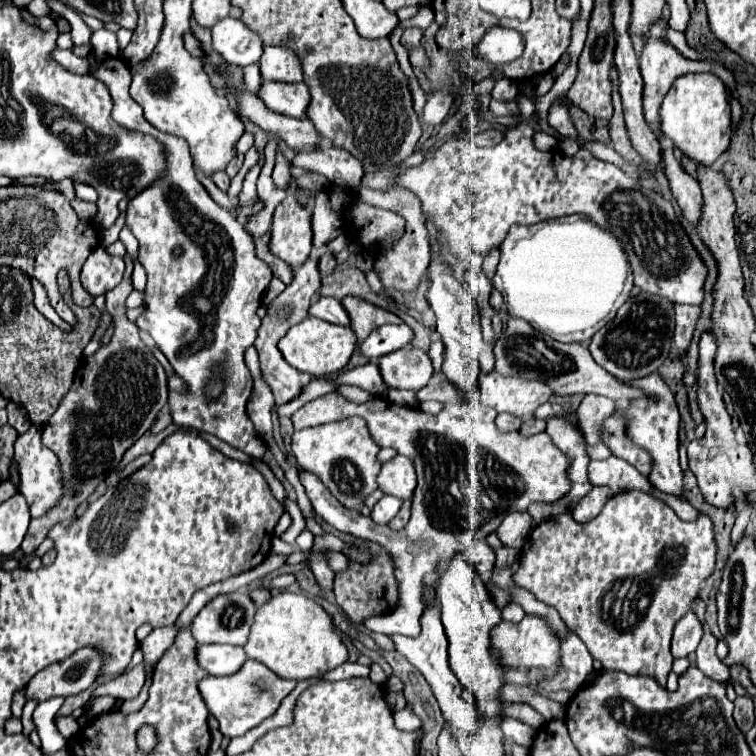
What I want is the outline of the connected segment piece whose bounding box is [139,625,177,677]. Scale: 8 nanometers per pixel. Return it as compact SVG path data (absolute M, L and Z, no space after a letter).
M161 627L161 629L153 629L141 643L139 649L143 651L143 665L145 665L145 675L151 677L153 665L157 663L157 659L167 651L167 647L173 643L177 635L177 629L171 627Z

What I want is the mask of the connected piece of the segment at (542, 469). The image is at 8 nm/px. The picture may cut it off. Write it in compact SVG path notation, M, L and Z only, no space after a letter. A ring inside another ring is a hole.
M327 393L303 405L291 421L295 429L305 429L347 417L365 419L379 447L391 447L399 455L409 457L415 465L419 483L413 495L409 523L401 531L393 531L375 525L371 517L363 517L353 509L343 509L313 473L301 471L301 483L317 515L343 533L381 543L395 561L395 577L401 591L399 605L385 617L367 619L363 625L369 631L417 637L421 631L419 619L423 613L421 597L425 575L433 575L437 565L471 545L479 529L481 537L487 537L501 525L505 515L527 511L533 501L557 501L569 491L569 481L565 477L569 461L553 445L549 435L539 433L523 437L517 431L499 433L495 427L497 413L481 403L457 401L445 405L439 415L427 415L417 407L397 405L383 397L355 405L337 393Z

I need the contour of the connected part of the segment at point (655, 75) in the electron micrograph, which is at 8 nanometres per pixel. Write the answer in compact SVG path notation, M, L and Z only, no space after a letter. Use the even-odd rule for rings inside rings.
M645 37L645 41L643 41L643 53L641 53L641 75L643 75L643 83L645 83L645 89L643 89L643 113L645 113L647 123L651 123L655 129L659 129L659 105L661 105L667 89L673 85L673 81L679 75L691 73L691 71L695 71L695 73L713 71L723 83L727 83L729 89L735 89L735 77L723 65L719 65L719 63L707 63L707 61L691 61L691 59L685 59L667 39L661 39L661 37Z

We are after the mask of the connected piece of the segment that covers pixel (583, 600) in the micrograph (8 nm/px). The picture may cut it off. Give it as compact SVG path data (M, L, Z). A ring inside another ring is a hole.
M627 489L613 495L603 511L587 523L573 521L569 511L543 521L529 535L527 545L521 553L521 567L513 575L513 581L519 587L529 589L535 597L551 607L555 607L567 627L579 635L579 639L587 645L589 653L601 661L607 671L623 671L627 675L649 675L657 677L659 685L665 685L667 675L671 671L673 655L671 655L671 635L673 625L691 609L691 601L699 593L699 585L715 571L715 555L717 541L713 531L713 521L699 513L695 521L681 521L677 513L657 497L649 493L641 493L637 489ZM679 549L683 551L683 559L669 561L665 551ZM661 565L663 577L657 577L657 569ZM617 583L625 583L625 605L605 605L607 595L613 591L613 599L617 595Z

